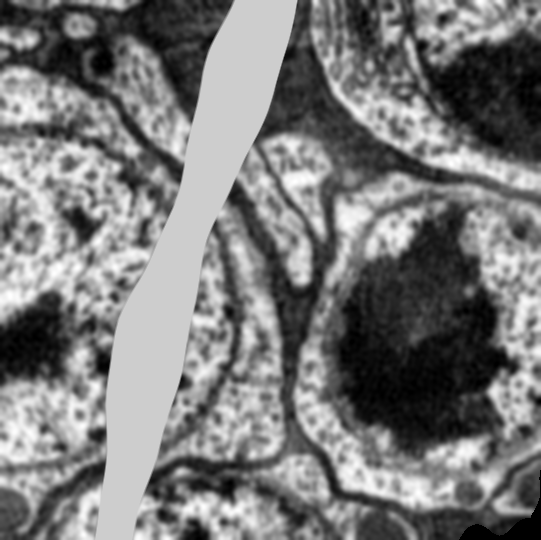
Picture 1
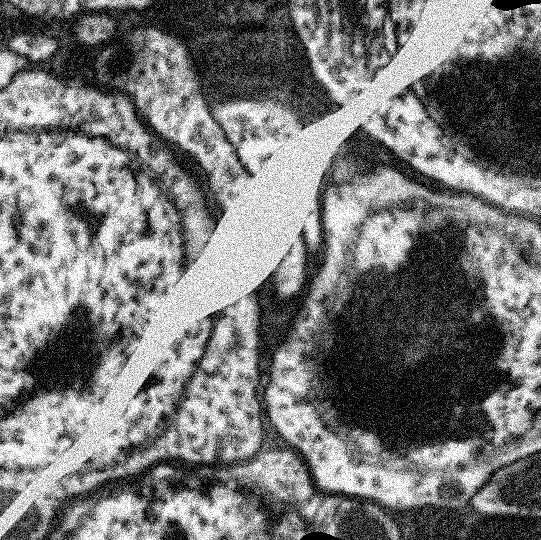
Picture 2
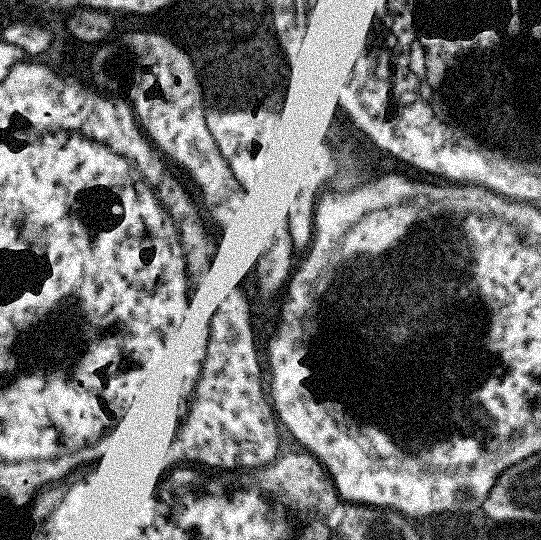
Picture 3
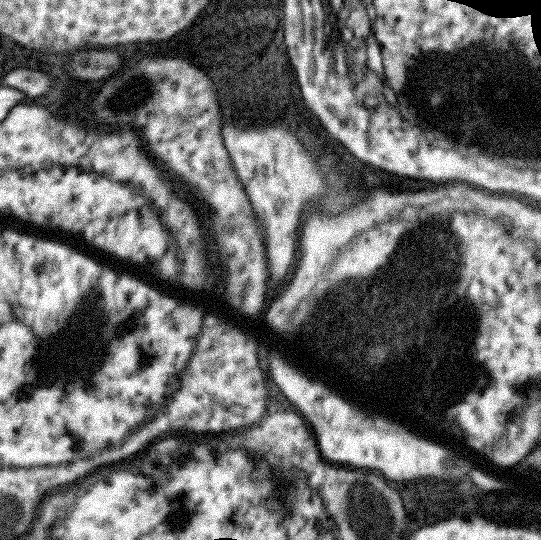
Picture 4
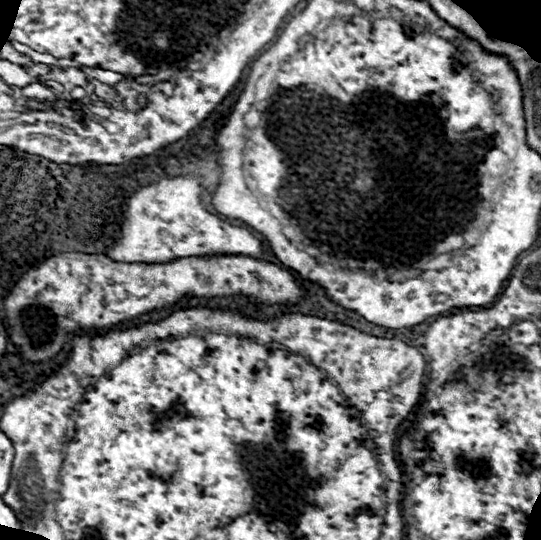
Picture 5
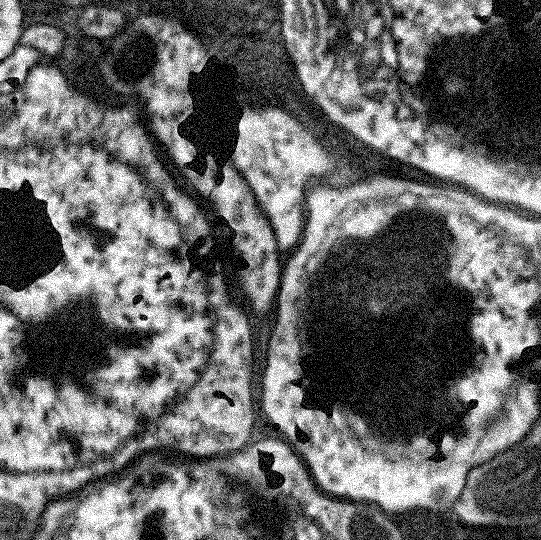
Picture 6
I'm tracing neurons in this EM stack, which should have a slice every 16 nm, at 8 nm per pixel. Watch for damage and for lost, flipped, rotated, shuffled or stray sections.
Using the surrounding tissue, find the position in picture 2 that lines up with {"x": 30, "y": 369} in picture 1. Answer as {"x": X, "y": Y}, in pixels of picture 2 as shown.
{"x": 64, "y": 384}

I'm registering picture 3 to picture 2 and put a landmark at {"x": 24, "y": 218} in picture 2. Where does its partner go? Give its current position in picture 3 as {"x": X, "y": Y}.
{"x": 27, "y": 221}

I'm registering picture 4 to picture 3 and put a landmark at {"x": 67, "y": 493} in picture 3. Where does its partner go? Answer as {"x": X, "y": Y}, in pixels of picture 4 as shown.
{"x": 83, "y": 497}

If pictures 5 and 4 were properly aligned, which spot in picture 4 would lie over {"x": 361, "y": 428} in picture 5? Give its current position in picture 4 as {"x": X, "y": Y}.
{"x": 162, "y": 397}

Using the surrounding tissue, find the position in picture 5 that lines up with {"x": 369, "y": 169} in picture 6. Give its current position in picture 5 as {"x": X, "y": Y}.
{"x": 211, "y": 143}

